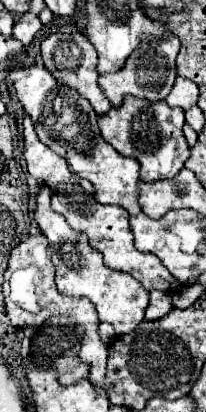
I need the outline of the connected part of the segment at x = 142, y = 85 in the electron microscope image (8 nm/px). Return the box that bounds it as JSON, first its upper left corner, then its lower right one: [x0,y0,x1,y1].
[98,35,180,107]

